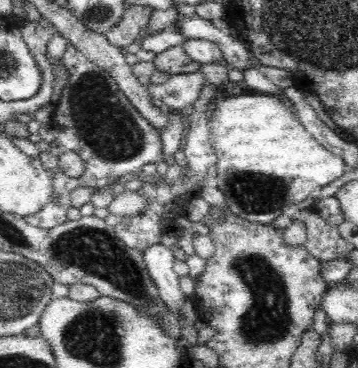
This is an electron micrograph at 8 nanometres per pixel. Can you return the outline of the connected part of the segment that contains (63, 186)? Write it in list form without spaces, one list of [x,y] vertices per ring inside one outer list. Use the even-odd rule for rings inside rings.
[[[69,44],[62,62],[68,72],[67,86],[57,101],[51,122],[59,130],[58,138],[47,152],[41,152],[40,161],[52,178],[52,193],[47,204],[25,220],[36,227],[49,230],[67,222],[66,212],[71,208],[71,192],[79,186],[102,189],[126,174],[139,173],[145,164],[158,163],[163,152],[160,130],[143,118],[121,91],[109,71],[90,61],[81,51]],[[73,151],[81,157],[85,170],[81,176],[71,178],[58,166],[59,154]]]

